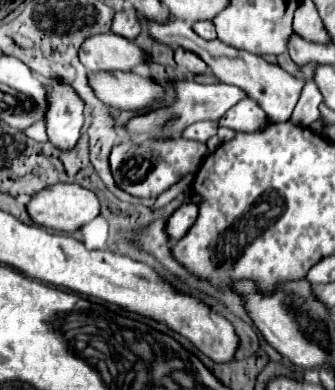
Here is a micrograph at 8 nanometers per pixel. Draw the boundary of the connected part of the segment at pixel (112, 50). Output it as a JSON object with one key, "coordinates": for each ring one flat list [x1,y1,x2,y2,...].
{"coordinates":[[114,32,96,34,86,38,80,48,80,62,90,72,100,70,132,70,150,62,150,54,138,48,134,42,116,36]]}

